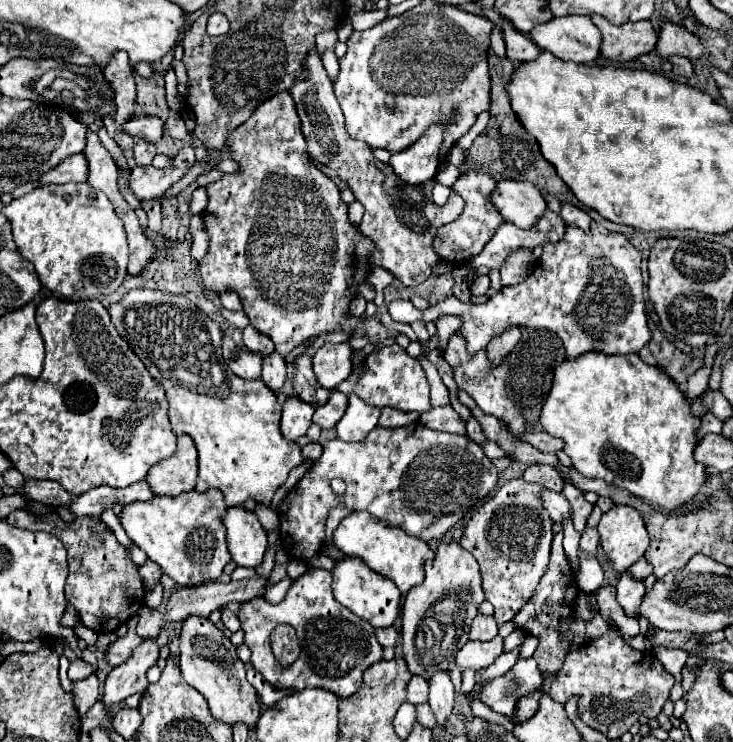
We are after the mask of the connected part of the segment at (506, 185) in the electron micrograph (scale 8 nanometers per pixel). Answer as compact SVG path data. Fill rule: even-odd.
M500 180L490 196L490 202L498 208L506 222L516 224L518 228L530 228L546 210L540 190L518 180Z

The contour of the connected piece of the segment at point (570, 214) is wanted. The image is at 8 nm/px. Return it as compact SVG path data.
M562 202L560 216L562 216L562 220L566 220L566 224L578 224L580 228L588 228L588 224L592 220L584 210L576 208L574 204L566 204L566 202Z

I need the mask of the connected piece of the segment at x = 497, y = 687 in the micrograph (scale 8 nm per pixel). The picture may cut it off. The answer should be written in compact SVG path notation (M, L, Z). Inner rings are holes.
M520 658L504 676L486 682L479 699L498 714L514 720L518 700L540 690L542 684L544 676L536 660Z

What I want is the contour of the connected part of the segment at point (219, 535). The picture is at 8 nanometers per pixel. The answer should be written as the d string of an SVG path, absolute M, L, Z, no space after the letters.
M190 490L180 496L154 496L148 502L126 504L120 512L120 524L128 538L176 584L200 586L218 580L224 566L230 562L226 528L220 520L224 514L226 504L218 490Z

